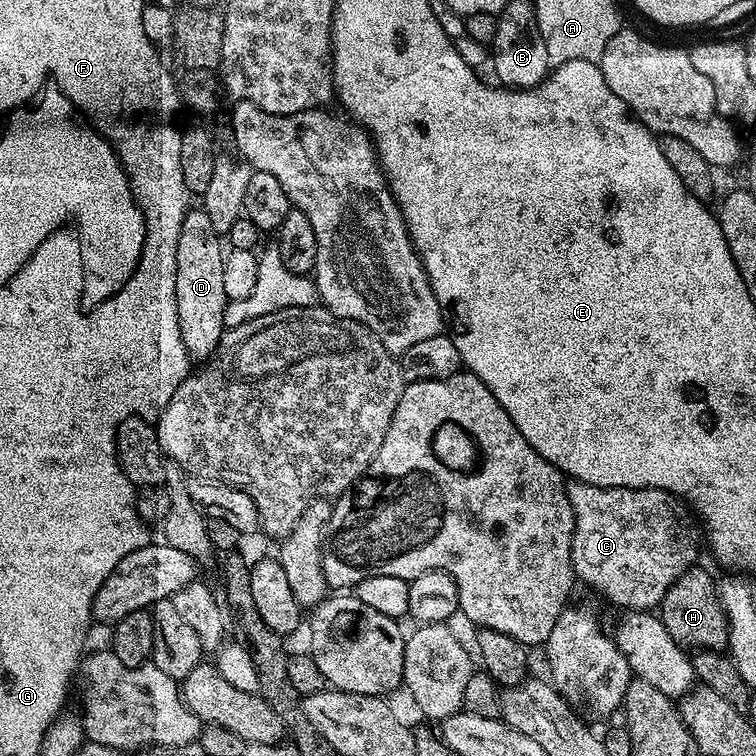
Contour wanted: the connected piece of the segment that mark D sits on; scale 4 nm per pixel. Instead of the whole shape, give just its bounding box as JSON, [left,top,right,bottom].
[177,206,230,362]

